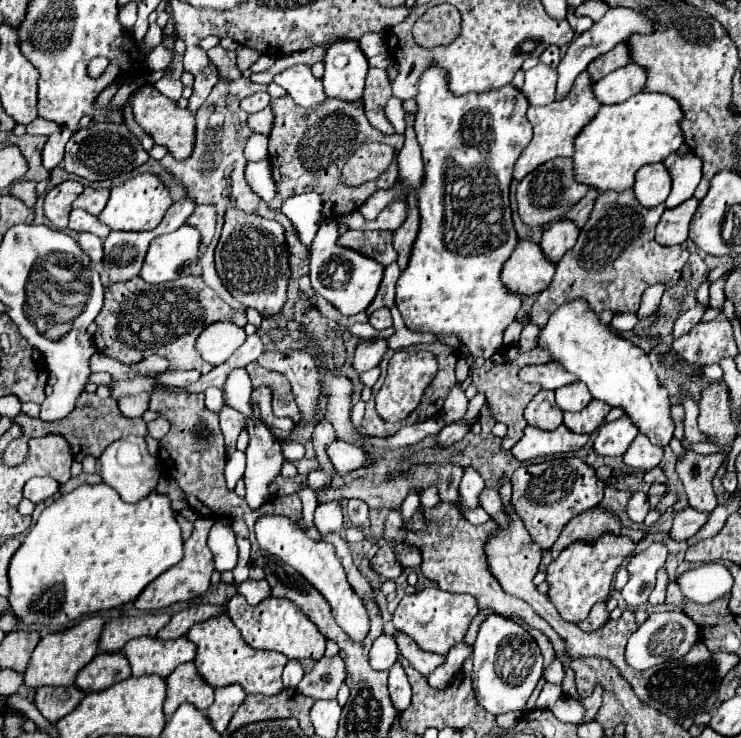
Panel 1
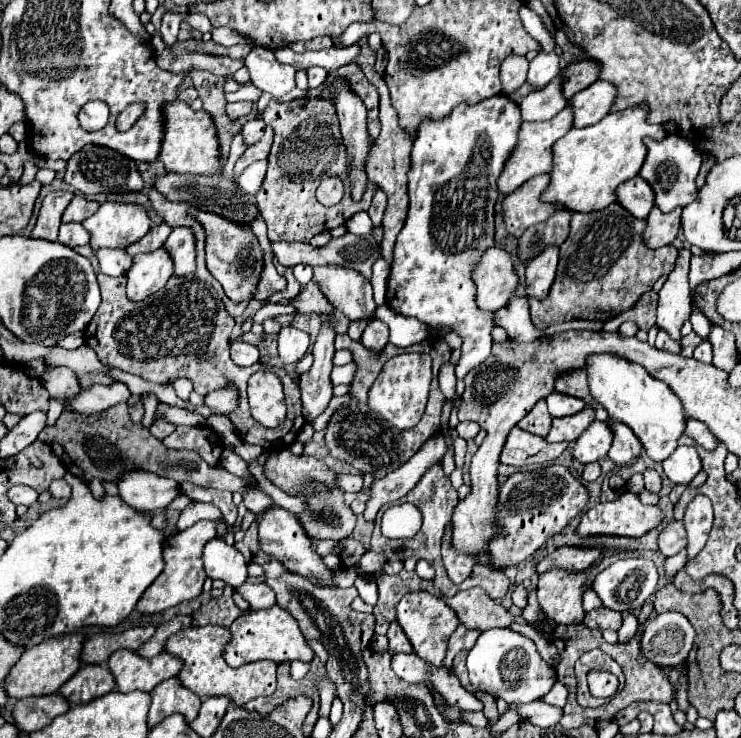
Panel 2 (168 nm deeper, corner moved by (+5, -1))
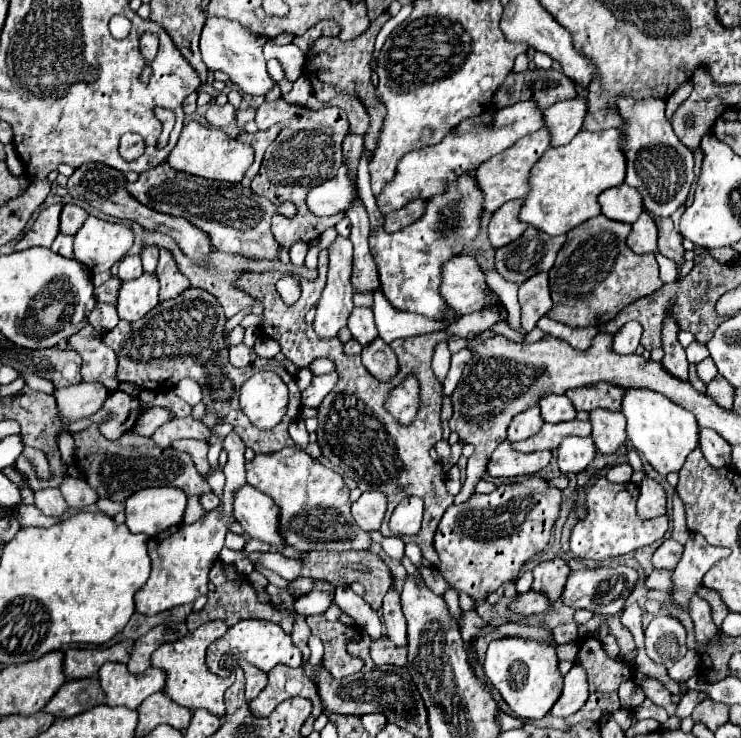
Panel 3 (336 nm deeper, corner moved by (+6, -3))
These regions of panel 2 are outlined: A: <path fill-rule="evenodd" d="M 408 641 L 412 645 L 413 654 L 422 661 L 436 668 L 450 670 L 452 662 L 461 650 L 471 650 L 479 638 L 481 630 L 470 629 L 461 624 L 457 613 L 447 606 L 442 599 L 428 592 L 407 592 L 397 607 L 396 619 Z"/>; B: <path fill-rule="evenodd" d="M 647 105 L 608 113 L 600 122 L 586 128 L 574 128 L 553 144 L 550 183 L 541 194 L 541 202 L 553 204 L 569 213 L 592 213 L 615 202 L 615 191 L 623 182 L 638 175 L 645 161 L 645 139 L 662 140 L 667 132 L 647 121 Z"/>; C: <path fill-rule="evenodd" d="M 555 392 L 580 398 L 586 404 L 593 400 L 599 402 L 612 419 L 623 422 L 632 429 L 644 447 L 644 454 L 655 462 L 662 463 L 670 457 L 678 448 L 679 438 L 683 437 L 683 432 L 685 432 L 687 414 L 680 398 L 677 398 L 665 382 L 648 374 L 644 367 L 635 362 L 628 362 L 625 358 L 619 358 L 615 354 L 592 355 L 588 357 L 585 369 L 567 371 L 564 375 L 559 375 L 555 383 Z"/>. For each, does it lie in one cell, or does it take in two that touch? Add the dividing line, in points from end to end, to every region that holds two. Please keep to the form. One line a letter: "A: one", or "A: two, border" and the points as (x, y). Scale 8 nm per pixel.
A: two, border (460, 623), (449, 636), (448, 647), (444, 657), (445, 667)
B: one
C: two, border (585, 369), (588, 389), (593, 399)

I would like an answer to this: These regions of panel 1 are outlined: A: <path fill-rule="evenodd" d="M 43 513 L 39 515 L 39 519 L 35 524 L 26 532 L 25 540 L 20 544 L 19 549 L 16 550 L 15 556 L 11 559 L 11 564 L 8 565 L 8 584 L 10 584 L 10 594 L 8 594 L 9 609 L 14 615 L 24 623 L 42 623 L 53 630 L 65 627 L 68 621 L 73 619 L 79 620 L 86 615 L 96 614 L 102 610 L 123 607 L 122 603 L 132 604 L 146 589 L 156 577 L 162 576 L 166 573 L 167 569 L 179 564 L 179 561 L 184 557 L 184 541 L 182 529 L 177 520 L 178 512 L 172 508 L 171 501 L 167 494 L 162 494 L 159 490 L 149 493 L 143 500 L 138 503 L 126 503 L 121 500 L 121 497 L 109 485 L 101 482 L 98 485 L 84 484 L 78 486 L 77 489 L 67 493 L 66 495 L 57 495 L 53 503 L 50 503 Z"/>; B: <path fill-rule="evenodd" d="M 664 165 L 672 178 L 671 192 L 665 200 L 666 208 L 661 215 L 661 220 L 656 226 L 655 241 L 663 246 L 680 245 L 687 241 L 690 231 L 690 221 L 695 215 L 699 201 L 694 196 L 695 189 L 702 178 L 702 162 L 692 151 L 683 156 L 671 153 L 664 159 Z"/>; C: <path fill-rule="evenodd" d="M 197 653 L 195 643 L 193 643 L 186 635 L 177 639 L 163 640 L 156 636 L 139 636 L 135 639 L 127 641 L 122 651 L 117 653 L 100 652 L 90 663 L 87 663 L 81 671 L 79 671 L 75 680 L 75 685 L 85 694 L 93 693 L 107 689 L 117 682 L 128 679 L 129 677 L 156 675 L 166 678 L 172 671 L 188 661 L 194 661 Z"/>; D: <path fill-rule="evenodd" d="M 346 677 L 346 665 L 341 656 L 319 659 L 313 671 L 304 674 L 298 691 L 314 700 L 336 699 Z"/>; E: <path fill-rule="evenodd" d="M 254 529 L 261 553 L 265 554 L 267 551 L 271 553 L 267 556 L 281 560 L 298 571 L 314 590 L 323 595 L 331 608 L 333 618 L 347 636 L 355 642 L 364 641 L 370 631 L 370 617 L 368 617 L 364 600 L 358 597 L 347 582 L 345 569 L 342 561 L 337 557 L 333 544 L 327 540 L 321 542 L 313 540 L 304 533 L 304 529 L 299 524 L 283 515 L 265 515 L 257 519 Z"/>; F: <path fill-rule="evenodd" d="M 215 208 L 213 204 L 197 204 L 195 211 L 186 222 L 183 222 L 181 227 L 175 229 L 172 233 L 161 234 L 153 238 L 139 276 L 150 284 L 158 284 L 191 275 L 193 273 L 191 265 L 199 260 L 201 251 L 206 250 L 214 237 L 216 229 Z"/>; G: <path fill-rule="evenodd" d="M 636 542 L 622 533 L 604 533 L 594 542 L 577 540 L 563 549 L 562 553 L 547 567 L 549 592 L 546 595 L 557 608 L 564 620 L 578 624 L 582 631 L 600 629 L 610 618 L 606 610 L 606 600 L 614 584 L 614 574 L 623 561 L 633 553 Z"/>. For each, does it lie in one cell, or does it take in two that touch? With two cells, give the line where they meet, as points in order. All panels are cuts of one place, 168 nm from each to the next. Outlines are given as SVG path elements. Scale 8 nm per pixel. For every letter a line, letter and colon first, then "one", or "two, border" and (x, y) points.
A: one
B: two, border (693, 196), (676, 206), (666, 208)
C: two, border (122, 651), (130, 665), (132, 675)
D: one
E: one
F: two, border (186, 221), (188, 224), (192, 224), (200, 233), (201, 242), (199, 248), (201, 250)
G: two, border (605, 602), (597, 602), (578, 624)

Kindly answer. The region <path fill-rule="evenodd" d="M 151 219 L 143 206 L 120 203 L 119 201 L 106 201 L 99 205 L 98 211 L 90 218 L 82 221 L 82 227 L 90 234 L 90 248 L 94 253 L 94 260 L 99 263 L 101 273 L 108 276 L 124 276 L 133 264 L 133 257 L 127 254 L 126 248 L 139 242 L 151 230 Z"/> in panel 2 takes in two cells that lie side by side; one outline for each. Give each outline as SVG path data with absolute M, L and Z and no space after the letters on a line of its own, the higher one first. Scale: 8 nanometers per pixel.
M106 201L98 211L82 221L90 234L92 252L102 248L126 249L151 230L151 219L143 206Z
M102 248L94 253L94 260L99 263L101 273L108 276L124 276L133 264L133 257L126 249Z

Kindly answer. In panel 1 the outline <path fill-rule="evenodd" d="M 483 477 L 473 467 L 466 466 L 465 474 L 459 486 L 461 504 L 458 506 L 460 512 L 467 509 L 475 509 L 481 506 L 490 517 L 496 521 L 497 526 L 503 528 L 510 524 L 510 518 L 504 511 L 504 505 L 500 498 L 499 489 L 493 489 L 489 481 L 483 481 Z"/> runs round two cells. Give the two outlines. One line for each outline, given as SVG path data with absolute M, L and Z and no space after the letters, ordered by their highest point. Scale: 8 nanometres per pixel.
M466 466L465 474L461 479L459 486L459 495L461 504L458 506L460 512L465 512L467 509L475 509L481 505L479 497L485 489L485 481L478 471L473 467Z
M485 481L485 489L483 489L481 497L479 497L479 503L481 503L480 506L490 517L496 521L497 526L505 528L510 524L510 518L504 511L504 505L499 495L500 488L501 487L499 487L499 489L493 489L493 487L489 485L489 481Z

